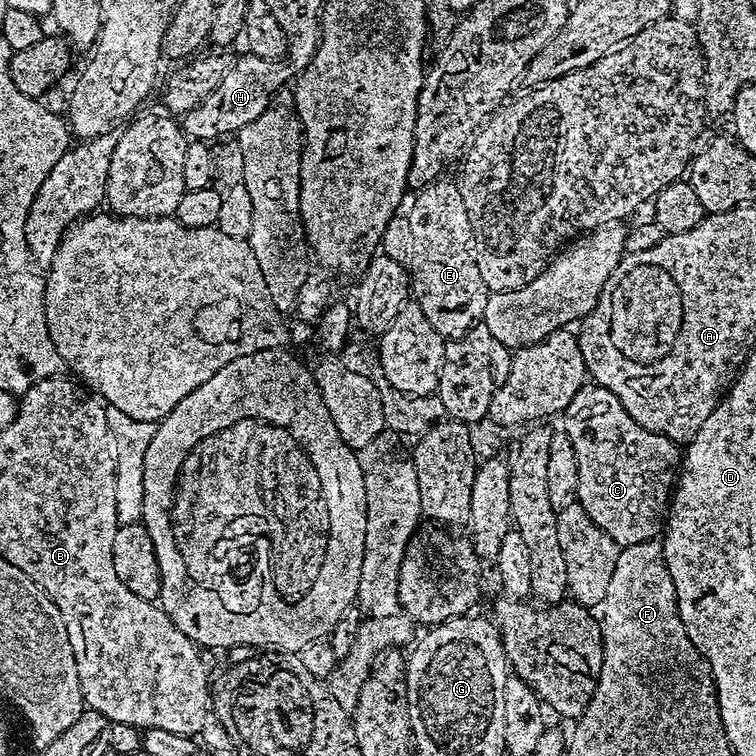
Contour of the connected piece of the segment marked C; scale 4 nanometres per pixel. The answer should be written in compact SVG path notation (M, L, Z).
M599 386L593 389L592 393L589 391L583 397L584 405L582 400L579 407L571 413L572 421L568 424L567 443L576 457L578 480L580 476L580 500L584 503L583 511L597 527L616 545L632 550L640 546L636 544L644 544L647 540L654 539L659 532L661 535L665 531L678 487L678 473L682 468L682 448L676 441L640 426L610 390Z

